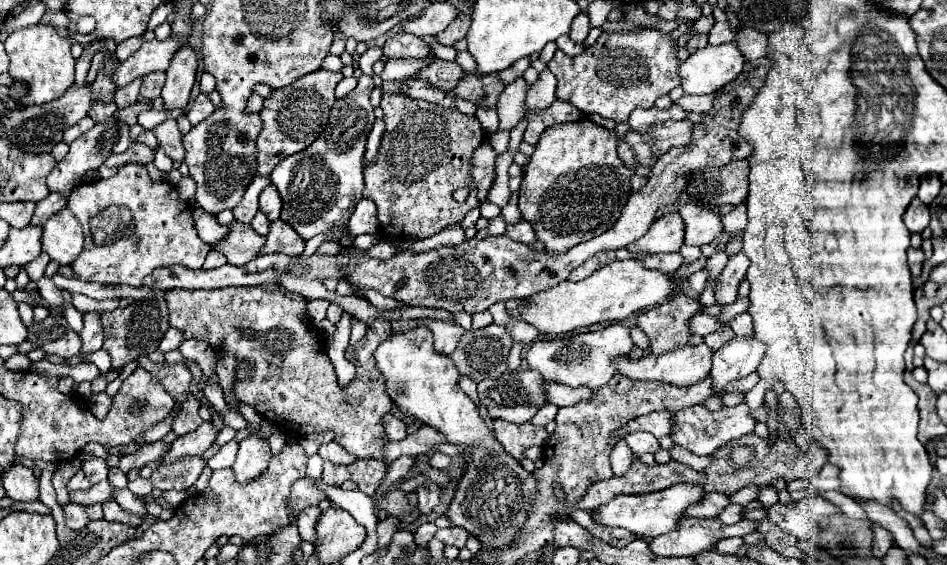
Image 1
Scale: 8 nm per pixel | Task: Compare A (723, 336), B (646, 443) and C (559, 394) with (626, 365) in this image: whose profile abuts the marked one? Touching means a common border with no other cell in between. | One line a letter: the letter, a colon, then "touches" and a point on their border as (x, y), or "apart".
A: touches (708, 346)
B: apart
C: apart

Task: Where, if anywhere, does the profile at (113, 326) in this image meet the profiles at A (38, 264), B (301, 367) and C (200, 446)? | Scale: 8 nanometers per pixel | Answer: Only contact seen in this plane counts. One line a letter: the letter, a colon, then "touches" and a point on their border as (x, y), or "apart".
A: apart
B: touches (168, 311)
C: apart

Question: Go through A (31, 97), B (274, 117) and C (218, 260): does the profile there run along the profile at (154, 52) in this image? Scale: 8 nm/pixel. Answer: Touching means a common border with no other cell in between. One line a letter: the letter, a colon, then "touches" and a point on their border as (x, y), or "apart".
A: apart
B: apart
C: apart

